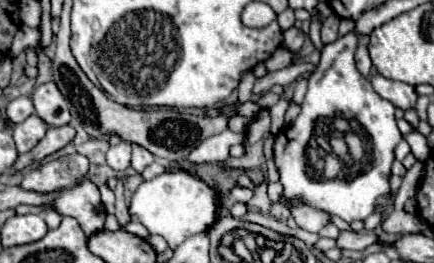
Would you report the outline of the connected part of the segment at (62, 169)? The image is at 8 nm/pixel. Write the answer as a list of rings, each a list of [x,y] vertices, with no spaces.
[[[67,155],[59,157],[51,163],[45,163],[33,171],[29,171],[21,183],[23,189],[53,193],[67,189],[81,181],[89,169],[89,161],[83,155]]]

